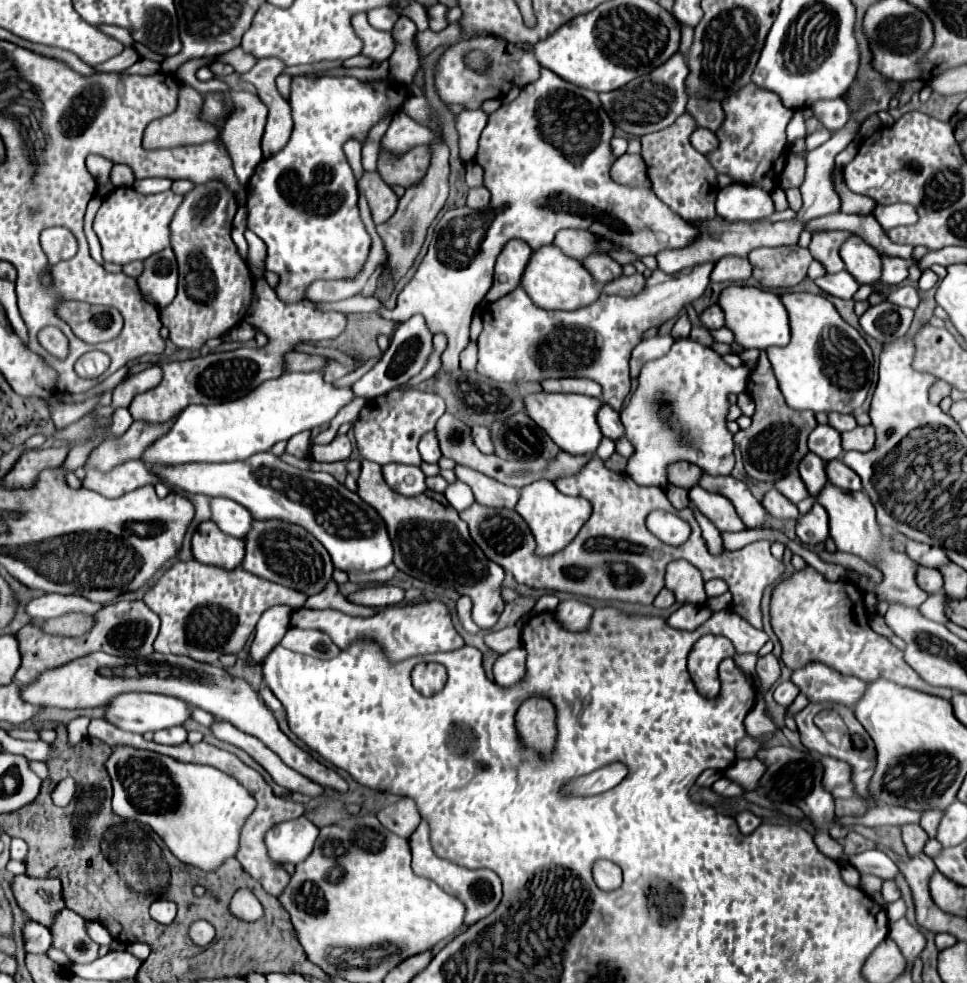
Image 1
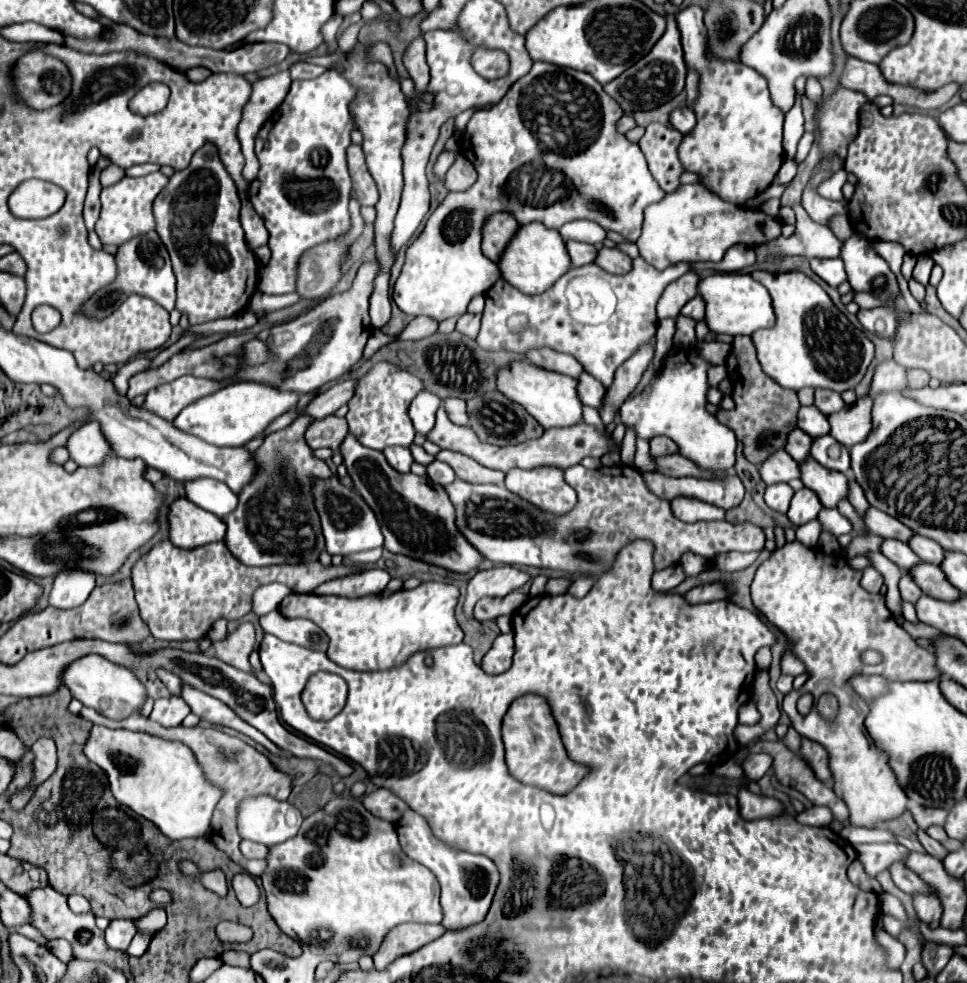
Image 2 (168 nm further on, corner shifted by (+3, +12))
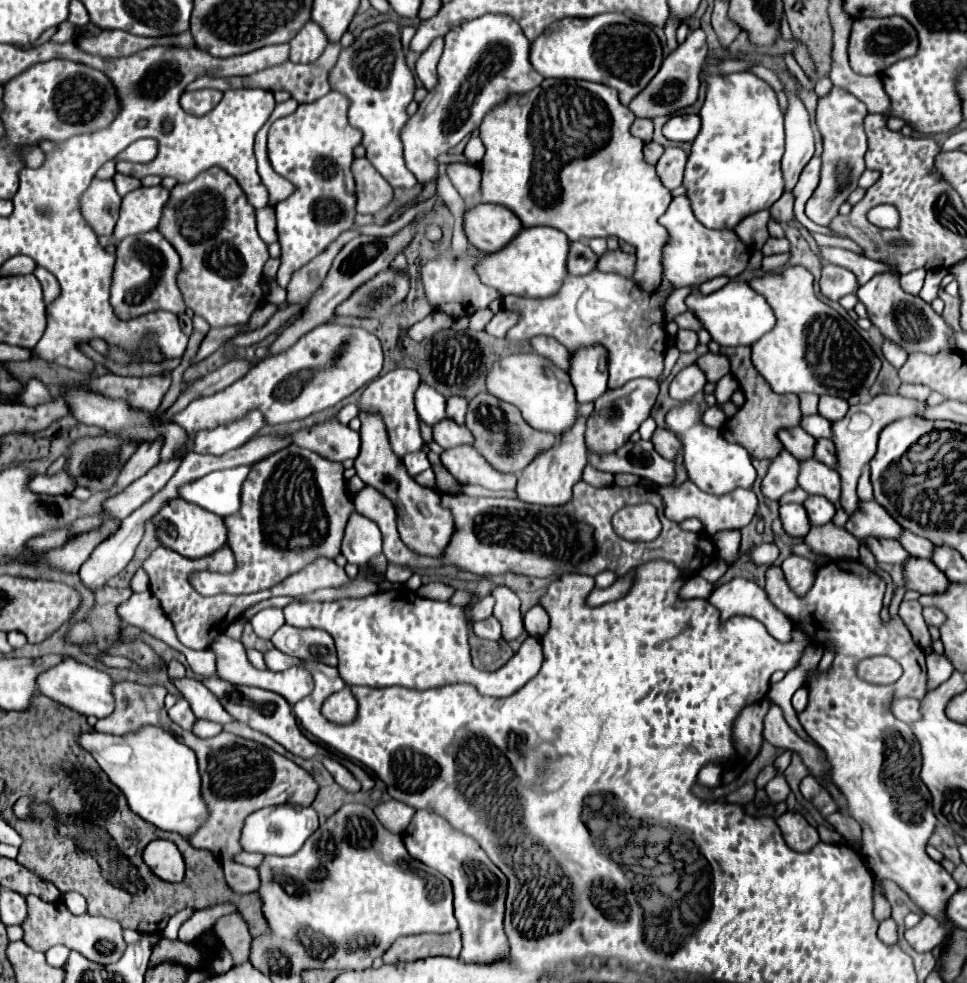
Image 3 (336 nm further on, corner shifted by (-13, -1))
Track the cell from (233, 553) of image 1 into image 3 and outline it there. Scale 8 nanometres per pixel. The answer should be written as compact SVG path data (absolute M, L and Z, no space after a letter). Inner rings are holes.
M176 498L168 506L164 506L164 510L160 510L160 514L156 514L156 524L160 524L162 520L168 520L168 522L174 524L176 536L160 532L160 536L158 536L160 544L182 554L182 556L186 556L186 558L208 556L208 554L212 554L214 550L218 550L226 544L224 520L220 516L208 512L208 510L202 510L200 506L192 506L190 502L184 502L184 498Z

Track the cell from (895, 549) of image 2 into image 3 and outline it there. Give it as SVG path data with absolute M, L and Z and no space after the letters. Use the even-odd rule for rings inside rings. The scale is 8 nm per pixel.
M864 538L862 542L870 548L870 552L876 558L876 562L888 562L888 564L900 564L902 566L906 562L906 558L910 558L910 554L896 540Z

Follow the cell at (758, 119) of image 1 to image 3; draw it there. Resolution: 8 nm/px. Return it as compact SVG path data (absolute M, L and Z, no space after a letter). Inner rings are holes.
M750 72L704 78L708 80L708 90L706 102L700 110L702 128L692 142L682 186L686 188L686 198L692 200L692 212L704 226L714 230L732 230L746 216L768 210L784 192L784 178L780 168L784 154L784 114L780 112L774 90Z

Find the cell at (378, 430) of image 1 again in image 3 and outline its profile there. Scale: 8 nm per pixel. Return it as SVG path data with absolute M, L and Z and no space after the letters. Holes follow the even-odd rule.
M394 368L392 372L372 380L360 400L360 408L374 408L376 412L380 412L384 416L386 428L388 428L388 436L390 436L390 444L392 450L396 452L396 456L404 456L408 452L416 452L424 446L424 440L420 436L420 426L418 426L418 414L414 408L414 392L420 384L420 374L416 374L416 370L412 368Z

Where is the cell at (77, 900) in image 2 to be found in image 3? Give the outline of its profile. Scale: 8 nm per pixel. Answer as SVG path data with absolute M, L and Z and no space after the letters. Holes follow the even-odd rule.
M66 892L62 898L64 898L64 904L68 906L68 910L72 914L84 914L86 912L86 900L84 900L82 894L78 894L78 892Z

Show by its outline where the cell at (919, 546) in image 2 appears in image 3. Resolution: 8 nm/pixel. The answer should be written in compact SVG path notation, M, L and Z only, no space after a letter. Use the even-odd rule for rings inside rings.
M904 530L904 534L900 536L900 540L898 540L898 542L904 546L904 550L908 550L908 554L918 556L918 558L930 558L932 548L934 548L930 540L920 538L920 536L912 534L910 530Z

